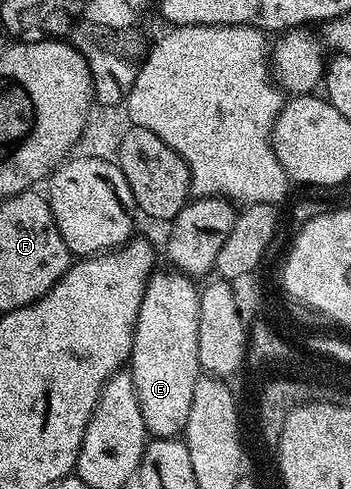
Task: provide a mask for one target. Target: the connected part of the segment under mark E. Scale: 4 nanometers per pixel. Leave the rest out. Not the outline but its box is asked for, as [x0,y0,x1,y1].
[130,269,201,439]

